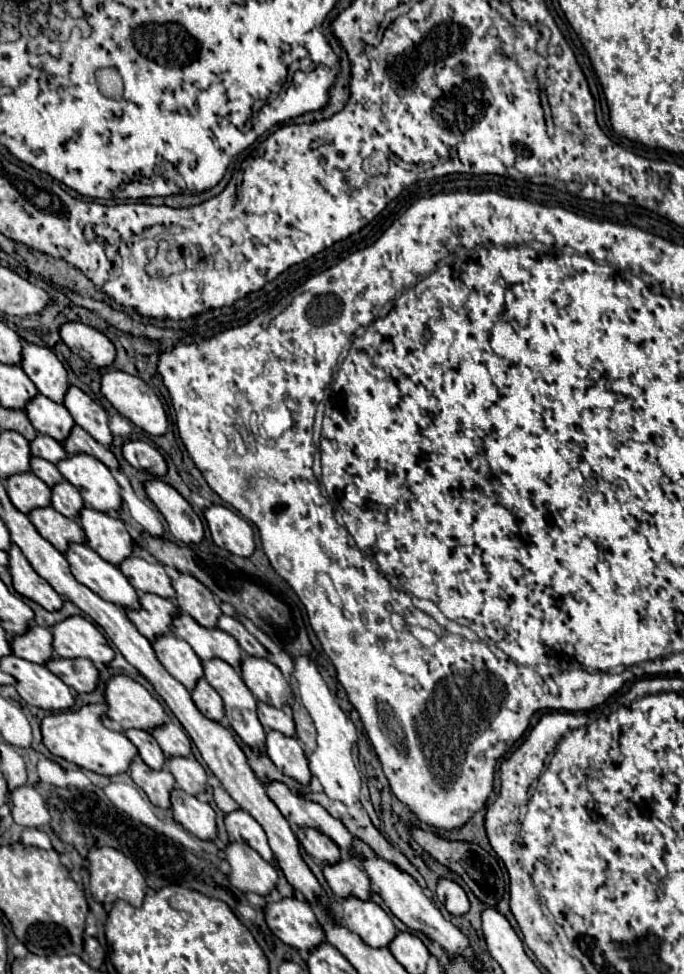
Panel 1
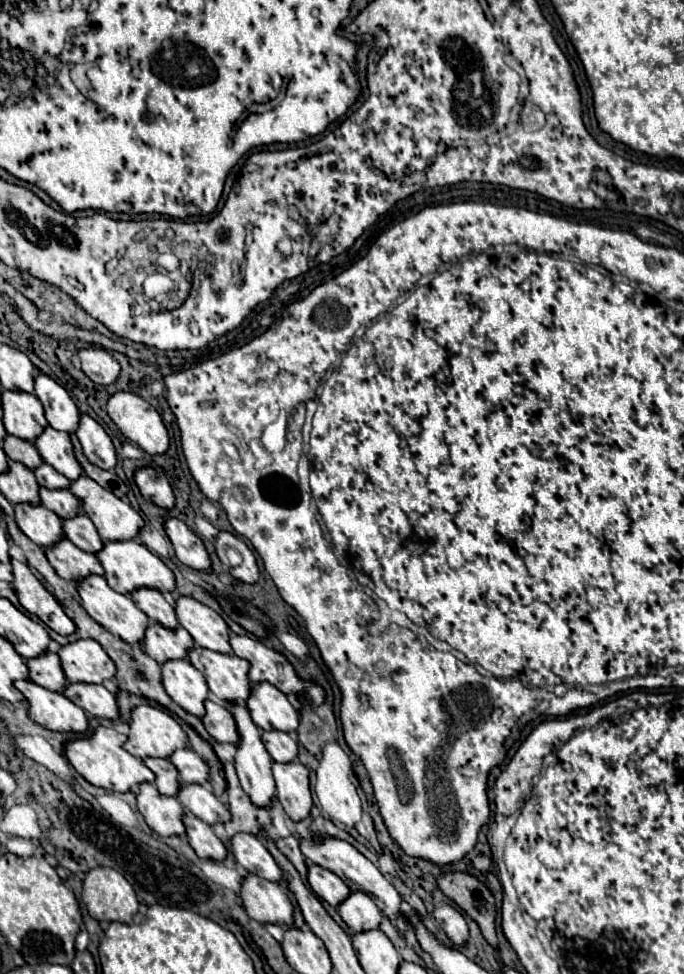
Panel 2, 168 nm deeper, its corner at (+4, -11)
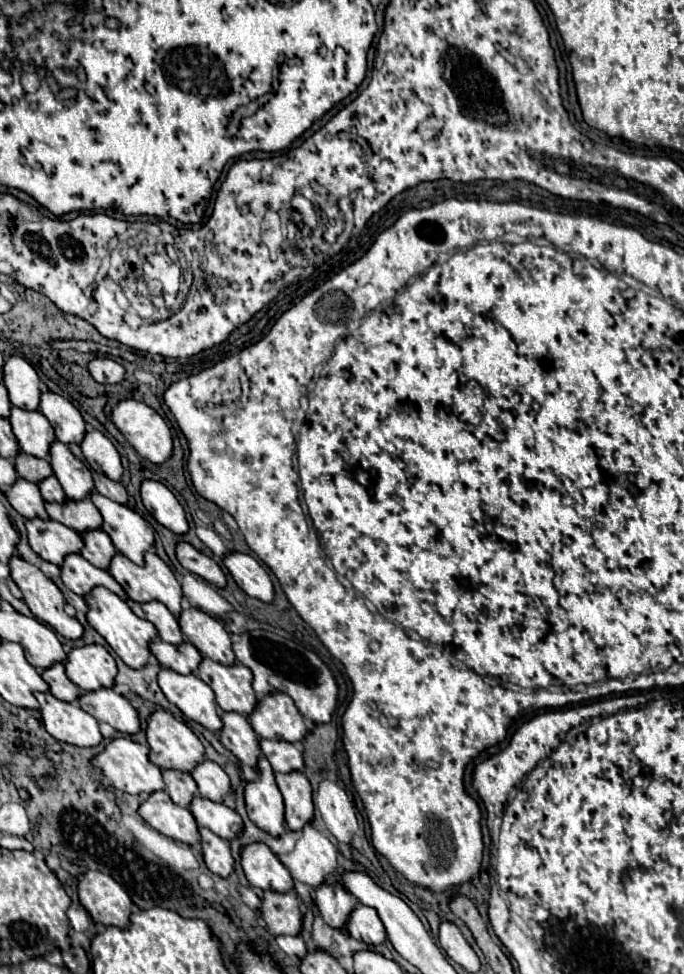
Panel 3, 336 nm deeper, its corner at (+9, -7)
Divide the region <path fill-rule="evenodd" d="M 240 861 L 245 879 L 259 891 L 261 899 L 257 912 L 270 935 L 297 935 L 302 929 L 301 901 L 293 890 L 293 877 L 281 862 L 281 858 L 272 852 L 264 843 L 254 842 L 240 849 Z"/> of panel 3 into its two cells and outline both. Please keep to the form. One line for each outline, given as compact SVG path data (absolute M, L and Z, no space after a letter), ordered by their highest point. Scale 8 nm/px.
M254 842L242 846L240 861L245 879L255 890L293 890L293 877L266 844Z
M261 890L257 912L270 935L297 935L302 929L301 901L294 890L288 892Z

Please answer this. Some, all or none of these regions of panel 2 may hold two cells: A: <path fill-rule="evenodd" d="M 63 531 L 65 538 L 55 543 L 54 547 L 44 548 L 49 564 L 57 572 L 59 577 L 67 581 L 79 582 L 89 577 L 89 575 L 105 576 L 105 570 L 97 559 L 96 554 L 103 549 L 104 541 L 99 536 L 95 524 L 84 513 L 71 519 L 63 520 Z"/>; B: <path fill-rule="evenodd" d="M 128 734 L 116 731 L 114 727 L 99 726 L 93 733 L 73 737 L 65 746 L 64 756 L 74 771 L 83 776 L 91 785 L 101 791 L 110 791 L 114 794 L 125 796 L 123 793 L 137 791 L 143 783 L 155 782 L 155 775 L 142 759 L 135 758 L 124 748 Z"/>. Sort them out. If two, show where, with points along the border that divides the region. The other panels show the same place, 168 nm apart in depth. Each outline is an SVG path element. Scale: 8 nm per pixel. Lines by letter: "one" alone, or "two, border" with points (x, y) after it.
A: two, border (65, 538), (68, 538), (81, 549), (95, 555)
B: one

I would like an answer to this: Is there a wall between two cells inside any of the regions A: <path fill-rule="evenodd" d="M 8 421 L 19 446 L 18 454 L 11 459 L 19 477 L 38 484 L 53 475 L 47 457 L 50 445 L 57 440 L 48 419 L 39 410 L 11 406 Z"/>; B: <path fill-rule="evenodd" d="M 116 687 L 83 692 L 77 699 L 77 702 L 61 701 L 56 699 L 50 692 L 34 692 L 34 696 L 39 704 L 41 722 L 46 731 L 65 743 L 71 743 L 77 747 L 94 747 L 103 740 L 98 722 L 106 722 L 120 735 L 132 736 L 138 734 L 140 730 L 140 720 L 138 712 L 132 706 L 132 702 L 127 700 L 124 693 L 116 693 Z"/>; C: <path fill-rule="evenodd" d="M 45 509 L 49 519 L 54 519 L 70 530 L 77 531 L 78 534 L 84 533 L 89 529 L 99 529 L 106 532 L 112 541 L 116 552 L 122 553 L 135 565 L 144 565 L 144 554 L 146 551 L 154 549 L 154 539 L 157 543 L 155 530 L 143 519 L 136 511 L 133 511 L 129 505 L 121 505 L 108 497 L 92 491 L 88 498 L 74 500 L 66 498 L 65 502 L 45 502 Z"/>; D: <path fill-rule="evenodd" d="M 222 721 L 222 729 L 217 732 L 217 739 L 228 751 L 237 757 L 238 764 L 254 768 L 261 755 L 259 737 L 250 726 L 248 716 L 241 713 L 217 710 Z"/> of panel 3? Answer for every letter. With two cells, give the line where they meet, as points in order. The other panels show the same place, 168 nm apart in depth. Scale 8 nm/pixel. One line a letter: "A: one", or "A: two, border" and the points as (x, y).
A: two, border (19, 450), (21, 449), (28, 454), (46, 459)
B: two, border (77, 701), (77, 704), (97, 722)
C: two, border (88, 497), (101, 516), (101, 527)
D: one

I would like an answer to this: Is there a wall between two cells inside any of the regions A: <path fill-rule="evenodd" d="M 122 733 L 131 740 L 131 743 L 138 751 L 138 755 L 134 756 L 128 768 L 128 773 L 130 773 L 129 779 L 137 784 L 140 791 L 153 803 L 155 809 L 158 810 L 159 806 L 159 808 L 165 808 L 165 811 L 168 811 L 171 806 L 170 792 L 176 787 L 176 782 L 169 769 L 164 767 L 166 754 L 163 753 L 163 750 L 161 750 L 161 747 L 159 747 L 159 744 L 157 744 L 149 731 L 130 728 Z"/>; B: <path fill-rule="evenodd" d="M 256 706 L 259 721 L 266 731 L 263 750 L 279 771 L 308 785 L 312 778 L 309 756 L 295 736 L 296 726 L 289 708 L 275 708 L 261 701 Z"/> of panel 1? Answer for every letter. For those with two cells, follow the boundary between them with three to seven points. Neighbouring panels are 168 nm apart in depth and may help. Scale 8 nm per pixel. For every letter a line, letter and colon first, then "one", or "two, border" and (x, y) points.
A: two, border (138, 754), (140, 759), (152, 769), (164, 767)
B: two, border (266, 731), (268, 729), (275, 729), (286, 735), (294, 736)

